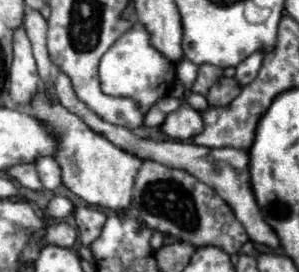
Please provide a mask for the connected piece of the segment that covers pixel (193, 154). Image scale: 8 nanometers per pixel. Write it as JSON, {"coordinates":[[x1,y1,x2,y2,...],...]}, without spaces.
{"coordinates":[[57,68,57,74,55,74,55,92,57,92,57,100,59,100,61,106,65,106,75,116,79,116,93,132,105,136,117,148,133,154,139,160,153,160,153,162,165,164,169,168,185,170,185,172,193,174,197,180,201,180,207,186,211,186,233,208,233,212,235,212,237,220,243,224,249,240,253,240,257,244,271,246,271,248,277,248,279,246,279,238,275,236,275,232,271,230,271,226,263,220,263,216,259,212,259,206,255,202,255,196,251,192,251,186,249,186,249,160,247,160,249,154,247,152,235,152,235,148,219,148,219,150,213,150,213,148,203,148,203,146,197,146,197,144,191,144,191,142,177,142,177,140,157,142,157,140,137,138,129,128,123,128,123,126,117,126,117,124,109,124,109,122,101,120,93,110,89,110,75,96,75,90,71,86,69,76,63,70,59,70,59,68]]}

